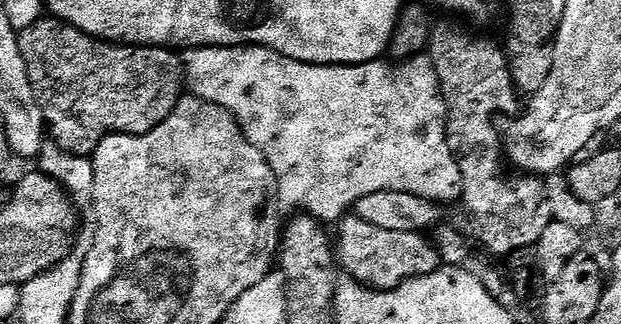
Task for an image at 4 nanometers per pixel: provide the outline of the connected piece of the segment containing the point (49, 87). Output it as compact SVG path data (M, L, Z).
M44 18L38 20L33 26L29 26L25 31L19 33L19 45L21 46L21 54L27 63L27 73L29 74L29 82L33 82L33 90L37 102L43 111L43 117L49 129L49 136L58 147L64 152L71 152L74 156L90 157L94 153L97 145L102 142L106 136L118 134L121 136L140 136L149 130L153 130L157 126L161 126L161 122L165 122L165 118L169 118L169 114L173 114L173 110L177 106L177 102L185 94L185 60L178 51L170 48L140 48L138 46L120 46L110 43L106 40L98 40L95 36L85 34L80 28L75 28L72 24L67 24L63 20L54 18Z

